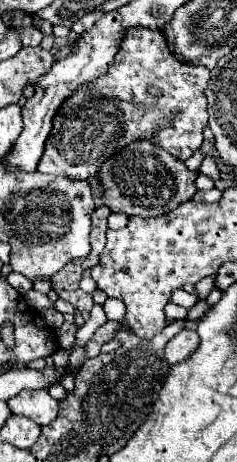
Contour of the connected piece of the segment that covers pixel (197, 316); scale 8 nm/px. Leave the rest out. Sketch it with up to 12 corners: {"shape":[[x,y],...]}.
{"shape":[[199,299],[195,306],[188,310],[186,319],[198,321],[209,307],[206,301]]}

